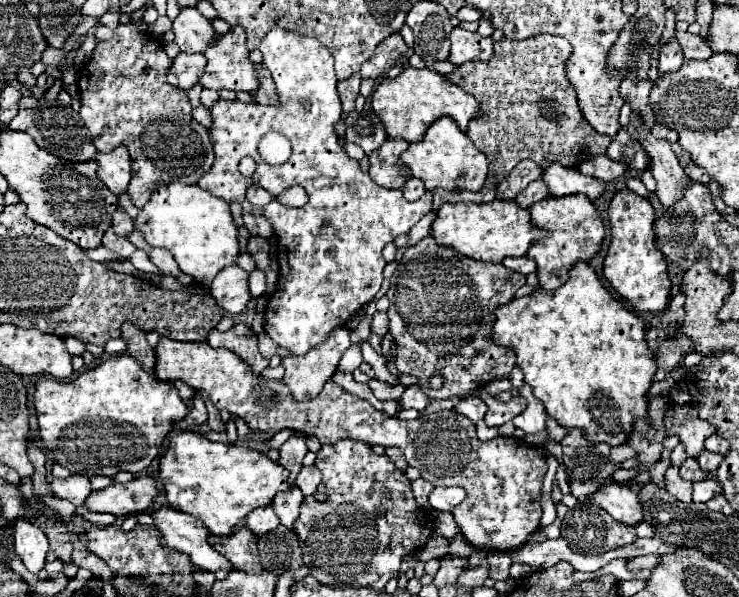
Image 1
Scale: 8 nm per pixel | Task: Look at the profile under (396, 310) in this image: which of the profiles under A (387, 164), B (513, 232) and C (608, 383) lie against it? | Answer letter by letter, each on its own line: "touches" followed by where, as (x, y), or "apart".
A: apart
B: touches (461, 253)
C: touches (493, 339)

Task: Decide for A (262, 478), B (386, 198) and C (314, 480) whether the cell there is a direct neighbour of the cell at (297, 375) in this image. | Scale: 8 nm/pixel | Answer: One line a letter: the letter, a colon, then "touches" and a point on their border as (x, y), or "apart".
A: apart
B: touches (321, 343)
C: apart

